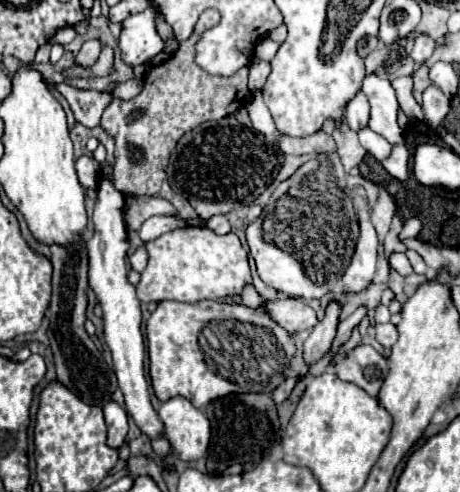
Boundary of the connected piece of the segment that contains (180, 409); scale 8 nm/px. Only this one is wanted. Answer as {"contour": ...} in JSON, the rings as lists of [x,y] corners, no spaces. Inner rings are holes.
{"contour":[[[173,397],[159,409],[165,437],[181,461],[197,461],[209,447],[211,427],[205,413],[195,409],[185,397]]]}

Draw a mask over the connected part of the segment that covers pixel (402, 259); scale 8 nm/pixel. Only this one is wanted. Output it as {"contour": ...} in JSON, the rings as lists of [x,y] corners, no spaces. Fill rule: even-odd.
{"contour":[[[391,253],[389,265],[391,265],[391,269],[395,269],[395,271],[397,271],[399,275],[403,275],[403,277],[407,277],[407,275],[413,273],[411,263],[409,263],[409,259],[405,257],[405,253]]]}

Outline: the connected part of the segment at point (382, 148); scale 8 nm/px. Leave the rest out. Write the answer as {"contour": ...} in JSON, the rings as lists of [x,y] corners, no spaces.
{"contour":[[[361,129],[359,131],[359,141],[377,161],[383,161],[391,155],[391,143],[385,141],[385,137],[373,133],[371,129]]]}

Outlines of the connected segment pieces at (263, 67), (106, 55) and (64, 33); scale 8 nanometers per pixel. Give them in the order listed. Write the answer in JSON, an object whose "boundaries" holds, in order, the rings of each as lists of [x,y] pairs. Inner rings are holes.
{"boundaries":[[[[267,61],[251,65],[249,67],[249,91],[259,91],[267,81],[269,71],[271,71],[271,67],[269,67]]],[[[103,47],[97,63],[89,69],[73,65],[73,75],[79,75],[79,77],[105,77],[111,71],[113,71],[113,49],[111,47]]],[[[65,27],[65,29],[59,29],[49,43],[51,45],[69,45],[75,37],[77,37],[77,31],[73,27]]]]}

